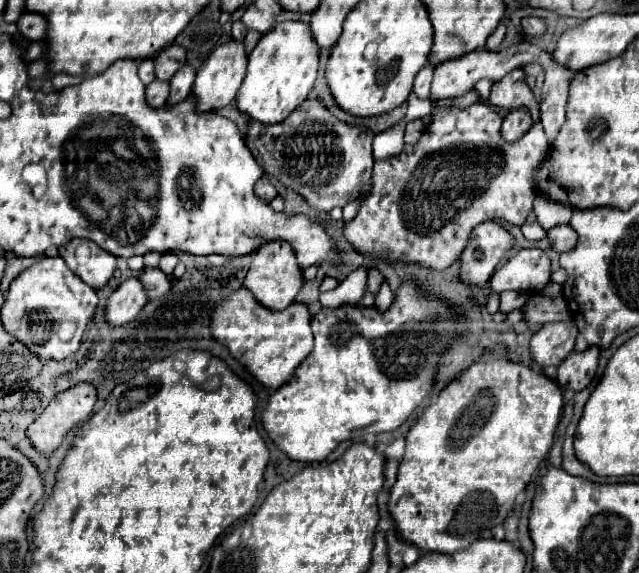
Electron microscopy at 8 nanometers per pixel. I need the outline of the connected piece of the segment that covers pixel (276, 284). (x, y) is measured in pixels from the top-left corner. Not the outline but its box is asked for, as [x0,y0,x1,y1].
[244,242,304,310]

